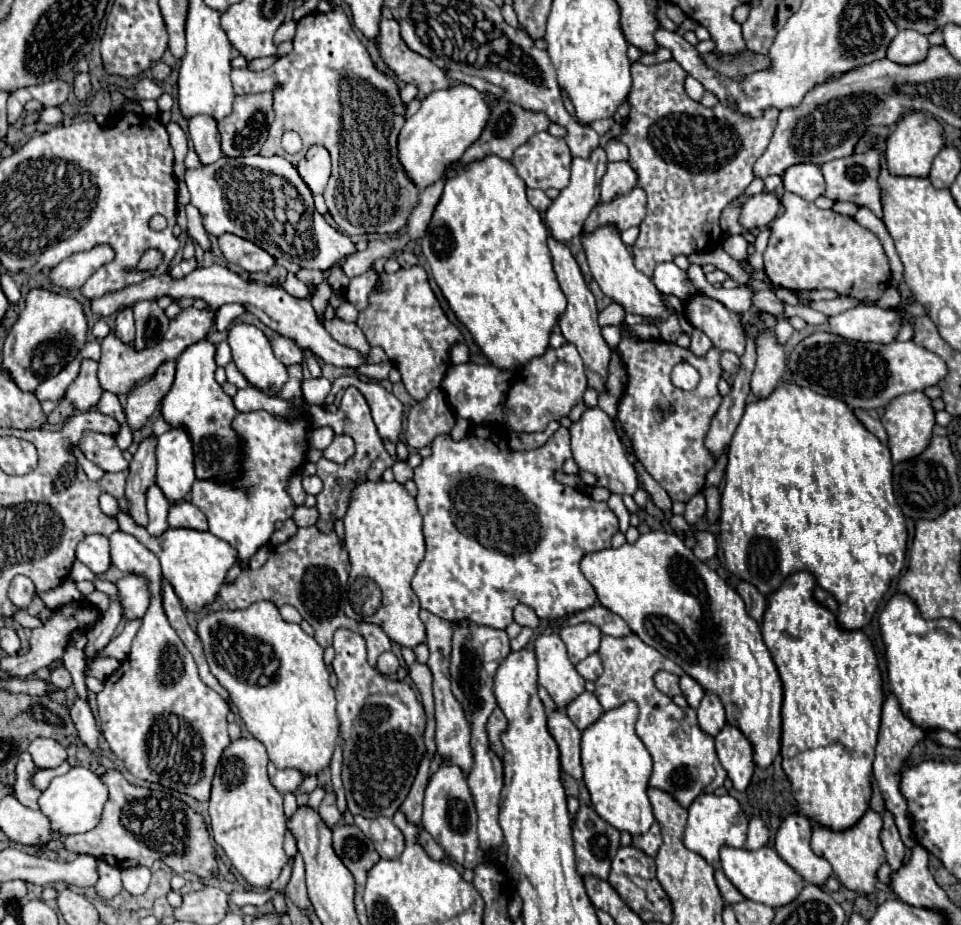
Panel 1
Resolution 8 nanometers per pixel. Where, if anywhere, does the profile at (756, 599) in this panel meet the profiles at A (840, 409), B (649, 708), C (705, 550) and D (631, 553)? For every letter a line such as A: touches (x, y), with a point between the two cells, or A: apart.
A: touches (755, 586)
B: apart
C: apart
D: touches (745, 607)

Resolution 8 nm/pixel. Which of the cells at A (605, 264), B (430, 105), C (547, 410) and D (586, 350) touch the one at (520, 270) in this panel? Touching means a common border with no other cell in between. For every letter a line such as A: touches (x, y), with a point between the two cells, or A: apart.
A: apart
B: touches (446, 166)
C: touches (531, 359)
D: touches (556, 279)

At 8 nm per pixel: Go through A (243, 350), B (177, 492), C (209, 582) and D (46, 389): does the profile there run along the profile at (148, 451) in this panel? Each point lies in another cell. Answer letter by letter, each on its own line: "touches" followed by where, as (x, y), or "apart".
A: apart
B: touches (156, 460)
C: touches (135, 520)
D: apart

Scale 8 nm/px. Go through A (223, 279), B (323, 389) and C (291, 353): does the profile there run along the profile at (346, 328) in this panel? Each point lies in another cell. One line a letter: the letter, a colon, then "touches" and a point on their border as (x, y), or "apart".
A: touches (340, 342)
B: apart
C: apart

